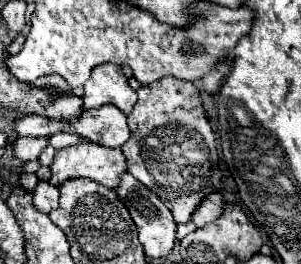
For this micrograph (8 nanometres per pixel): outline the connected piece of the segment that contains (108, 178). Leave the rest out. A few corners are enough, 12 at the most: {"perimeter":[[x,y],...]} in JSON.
{"perimeter":[[82,140],[56,152],[50,182],[82,176],[114,190],[126,170],[120,148]]}

